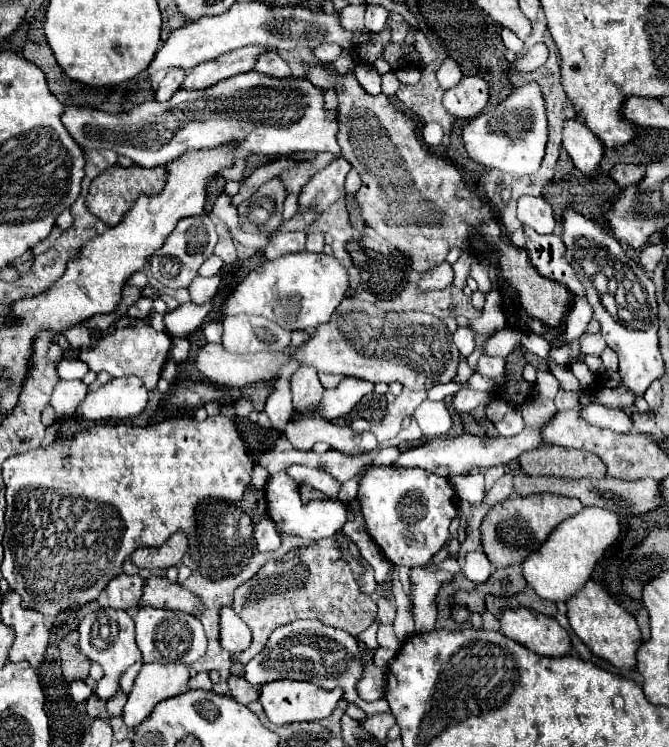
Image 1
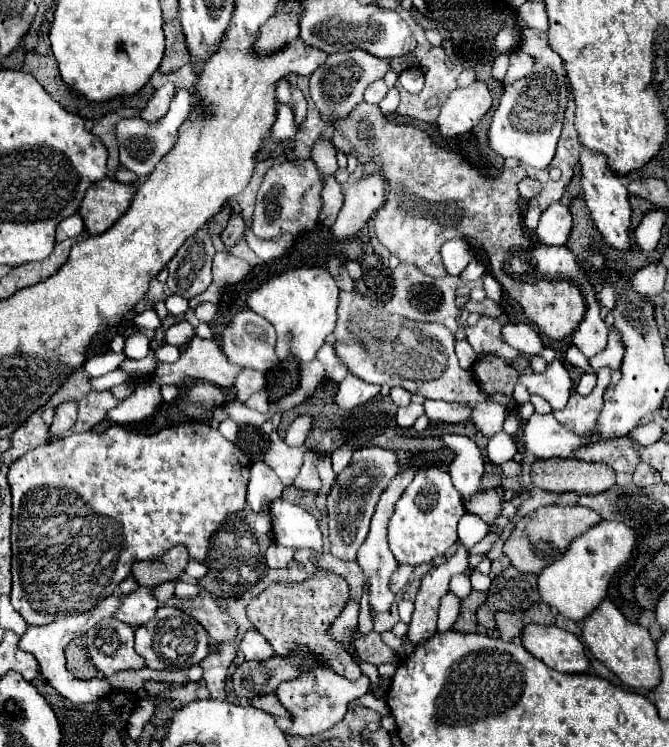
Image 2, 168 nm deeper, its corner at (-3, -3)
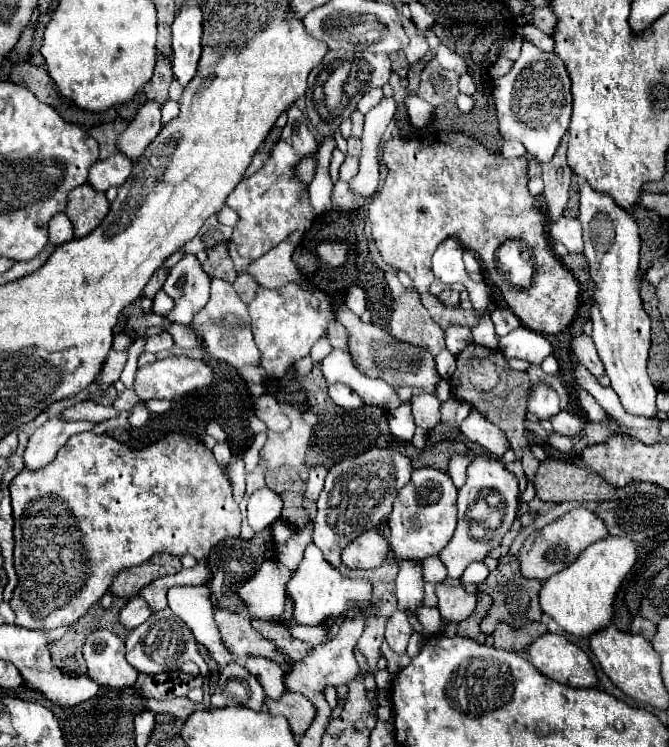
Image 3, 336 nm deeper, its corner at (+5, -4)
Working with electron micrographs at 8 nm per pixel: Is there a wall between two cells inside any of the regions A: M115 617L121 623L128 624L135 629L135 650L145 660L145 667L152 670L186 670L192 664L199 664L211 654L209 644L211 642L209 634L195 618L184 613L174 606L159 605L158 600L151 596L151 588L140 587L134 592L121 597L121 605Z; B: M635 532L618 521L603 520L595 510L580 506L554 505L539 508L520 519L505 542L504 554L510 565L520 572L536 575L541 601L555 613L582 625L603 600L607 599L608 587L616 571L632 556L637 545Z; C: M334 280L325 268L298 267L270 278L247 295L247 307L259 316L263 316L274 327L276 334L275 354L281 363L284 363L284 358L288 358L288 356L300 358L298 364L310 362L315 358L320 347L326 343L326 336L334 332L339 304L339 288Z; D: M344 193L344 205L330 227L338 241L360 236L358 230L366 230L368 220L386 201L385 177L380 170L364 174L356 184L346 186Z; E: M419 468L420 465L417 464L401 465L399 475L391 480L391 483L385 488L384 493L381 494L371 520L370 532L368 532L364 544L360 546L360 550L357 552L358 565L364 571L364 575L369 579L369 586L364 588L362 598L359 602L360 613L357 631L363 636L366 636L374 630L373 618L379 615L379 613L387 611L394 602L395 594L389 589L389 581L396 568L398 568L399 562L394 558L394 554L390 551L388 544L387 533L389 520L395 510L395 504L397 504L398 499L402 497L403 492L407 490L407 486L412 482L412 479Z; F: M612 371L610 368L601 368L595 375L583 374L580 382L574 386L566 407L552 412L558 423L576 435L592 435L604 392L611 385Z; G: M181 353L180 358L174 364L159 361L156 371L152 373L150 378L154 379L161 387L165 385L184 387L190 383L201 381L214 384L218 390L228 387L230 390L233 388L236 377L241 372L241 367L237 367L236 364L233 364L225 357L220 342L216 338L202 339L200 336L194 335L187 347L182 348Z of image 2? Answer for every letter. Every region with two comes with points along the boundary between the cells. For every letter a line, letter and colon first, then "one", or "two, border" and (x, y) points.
A: two, border (159, 605), (151, 618), (135, 629)
B: two, border (603, 520), (590, 527), (582, 535), (579, 535), (558, 559), (549, 563), (536, 576)
C: one
D: one
E: two, border (369, 586), (368, 602), (373, 617)
F: two, border (596, 375), (595, 383), (587, 395), (574, 391)
G: one

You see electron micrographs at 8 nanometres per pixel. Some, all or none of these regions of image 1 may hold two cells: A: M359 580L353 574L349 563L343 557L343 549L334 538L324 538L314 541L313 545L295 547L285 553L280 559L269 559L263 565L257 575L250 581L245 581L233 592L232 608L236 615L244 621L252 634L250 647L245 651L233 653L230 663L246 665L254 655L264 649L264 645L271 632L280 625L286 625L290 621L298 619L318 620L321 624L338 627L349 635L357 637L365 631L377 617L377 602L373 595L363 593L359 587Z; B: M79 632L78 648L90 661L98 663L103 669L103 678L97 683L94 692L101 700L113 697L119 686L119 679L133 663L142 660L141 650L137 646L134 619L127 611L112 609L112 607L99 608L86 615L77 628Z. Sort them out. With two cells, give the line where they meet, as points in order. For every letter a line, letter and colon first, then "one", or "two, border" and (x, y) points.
A: one
B: one

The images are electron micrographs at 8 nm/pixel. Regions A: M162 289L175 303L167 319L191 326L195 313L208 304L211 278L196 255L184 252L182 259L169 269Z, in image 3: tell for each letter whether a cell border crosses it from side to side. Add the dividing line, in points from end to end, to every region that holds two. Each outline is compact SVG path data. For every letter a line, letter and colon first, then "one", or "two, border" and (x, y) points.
A: one

